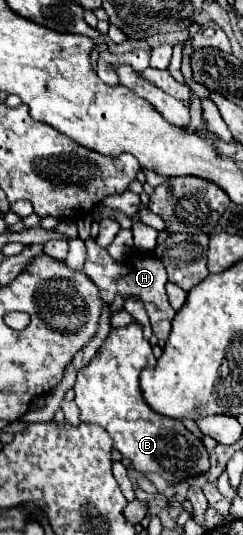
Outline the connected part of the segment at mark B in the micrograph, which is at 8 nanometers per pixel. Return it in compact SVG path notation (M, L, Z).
M131 323L125 329L111 329L99 353L77 373L73 391L79 419L101 425L113 439L113 447L143 475L157 473L175 485L187 477L207 473L211 463L203 441L179 419L159 415L147 407L139 389L139 373L147 365L155 365L155 357L149 341L143 337L141 325Z

